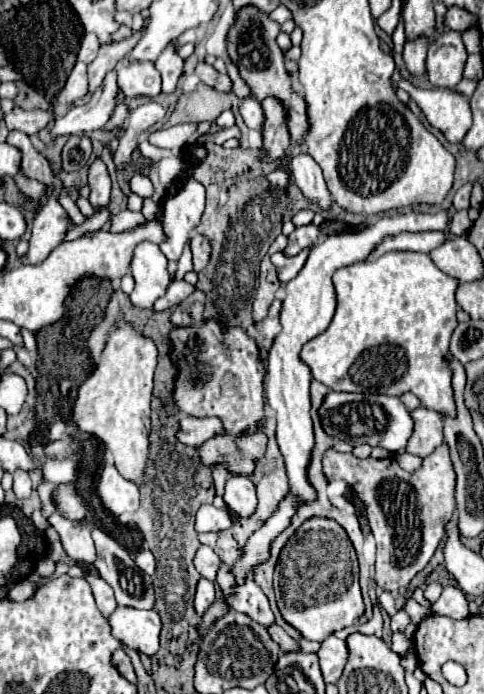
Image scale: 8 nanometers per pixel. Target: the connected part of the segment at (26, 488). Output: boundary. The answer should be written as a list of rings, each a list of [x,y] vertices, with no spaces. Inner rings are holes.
[[[16,470],[14,472],[14,486],[12,486],[14,494],[18,500],[24,500],[24,498],[30,498],[32,494],[32,482],[30,482],[30,476],[28,472],[24,470]]]

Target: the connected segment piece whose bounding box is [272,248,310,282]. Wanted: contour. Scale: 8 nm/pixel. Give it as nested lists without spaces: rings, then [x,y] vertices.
[[[304,248],[304,250],[302,250],[300,254],[296,254],[296,256],[286,256],[284,252],[272,254],[272,262],[274,262],[274,266],[276,266],[276,270],[278,270],[278,278],[280,278],[282,282],[292,280],[292,278],[302,270],[304,260],[308,258],[308,250],[310,250],[310,248]]]

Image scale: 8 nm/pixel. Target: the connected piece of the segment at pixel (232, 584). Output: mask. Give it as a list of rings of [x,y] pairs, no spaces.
[[[220,564],[216,584],[220,586],[220,592],[224,592],[224,596],[232,596],[232,610],[250,616],[262,626],[270,626],[274,622],[268,598],[252,578],[244,580],[244,584],[236,584],[236,580],[232,580],[232,568]]]

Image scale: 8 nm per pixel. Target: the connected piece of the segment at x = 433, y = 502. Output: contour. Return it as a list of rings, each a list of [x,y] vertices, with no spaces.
[[[442,444],[432,452],[432,456],[424,458],[424,464],[416,472],[406,472],[398,466],[394,458],[384,458],[384,460],[374,460],[374,458],[354,458],[352,454],[342,454],[328,450],[324,452],[324,476],[328,476],[328,482],[332,480],[344,480],[362,500],[366,518],[370,524],[370,530],[376,538],[376,586],[390,592],[398,594],[402,588],[408,588],[412,578],[426,568],[430,558],[434,556],[440,540],[444,538],[444,524],[452,518],[454,514],[454,482],[456,474],[450,464],[448,456],[448,446]]]

